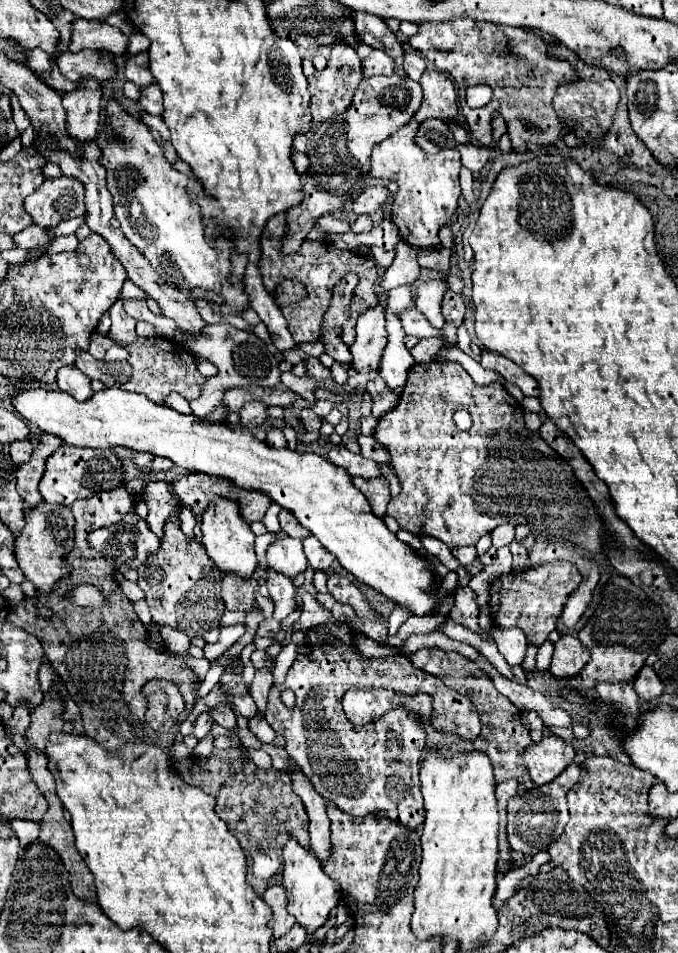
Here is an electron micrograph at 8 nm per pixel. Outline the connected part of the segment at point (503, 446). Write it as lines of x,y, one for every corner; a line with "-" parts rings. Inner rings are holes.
434,362
412,366
398,406
384,414
374,428
374,438
388,450
390,468
402,484
402,492
392,498
386,514
392,516
402,530
438,538
450,550
456,546
475,545
498,525
530,524
534,536
578,542
584,550
600,552
606,534
596,506
586,496
582,484
574,480
570,464
566,464
540,434
526,430
522,412
522,406
510,398
502,384
478,386
460,364
-
456,410
470,412
470,430
460,432
456,428
452,420

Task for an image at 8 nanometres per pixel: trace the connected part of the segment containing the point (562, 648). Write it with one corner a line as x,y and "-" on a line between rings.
564,634
554,644
554,658
550,664
550,674
554,678
574,678
590,660
590,652
582,648
580,640
572,634

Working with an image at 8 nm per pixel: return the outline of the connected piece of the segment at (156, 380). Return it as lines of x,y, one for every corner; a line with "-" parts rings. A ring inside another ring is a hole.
112,306
112,328
110,328
110,338
124,346
130,352
128,364
132,366
132,380
130,386
126,384
124,388
130,392
140,392
148,396
150,400
162,404
164,396
170,392
182,394
188,402
198,398
204,386
204,376
196,368
196,360
190,352
186,352
182,346
174,344
172,340
164,338
140,338
134,330
134,318
130,318
122,306

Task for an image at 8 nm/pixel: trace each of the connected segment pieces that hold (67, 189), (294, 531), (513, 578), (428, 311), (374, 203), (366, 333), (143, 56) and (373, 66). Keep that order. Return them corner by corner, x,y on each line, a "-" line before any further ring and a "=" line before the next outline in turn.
68,176
46,178
34,194
26,196
24,208
36,226
58,226
68,218
84,216
84,186
=
280,512
280,514
278,514
278,520
280,520
280,528
284,530
286,536
290,536
290,538
300,538
300,540
304,540
304,538
310,536
310,532
306,532
306,528
302,528
302,526
294,520
294,516
290,516
290,512
=
550,562
536,568
512,570
490,582
490,618
500,628
520,628
528,644
540,646
556,630
556,622
568,596
578,588
582,576
570,562
=
428,280
428,282
418,286
416,296
414,296
416,308
428,318
428,322
434,328
444,326
440,304
442,304
442,298
444,298
446,290
448,290
448,284
444,280
=
370,186
354,202
354,212
356,214
374,214
376,210
382,208
382,204
388,195
389,191
384,186
=
370,308
358,318
356,324
356,340
350,346
352,352
352,368
356,372
370,372
378,370
382,362
382,352
388,342
386,334
386,318
384,308
=
140,52
136,56
130,56
126,60
124,74
130,82
134,82
138,86
154,84
154,76
150,74
150,68
148,68
148,52
=
372,52
366,60
362,60
364,78
376,74
392,74
392,72
394,72
394,60
384,56
384,52

